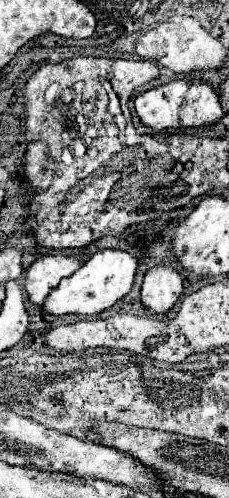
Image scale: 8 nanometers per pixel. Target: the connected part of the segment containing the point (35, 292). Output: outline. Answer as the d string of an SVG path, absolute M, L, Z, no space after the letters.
M60 253L36 259L28 267L24 281L24 289L28 293L30 303L42 305L46 293L50 293L52 287L56 287L64 277L70 277L78 269L80 261L76 257L64 257Z

